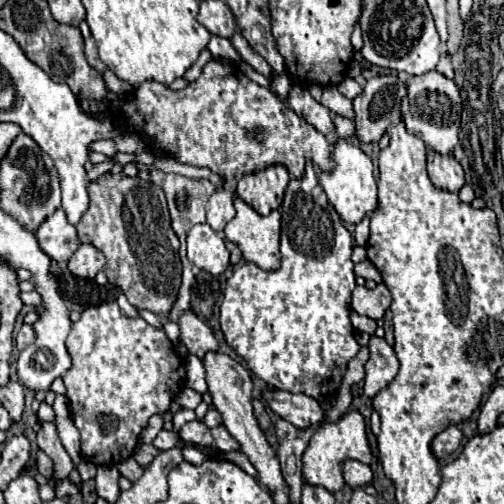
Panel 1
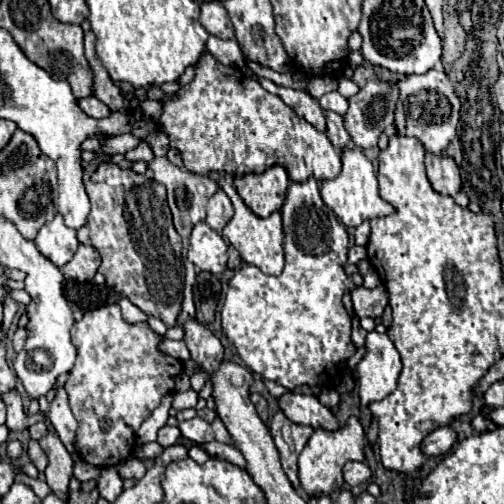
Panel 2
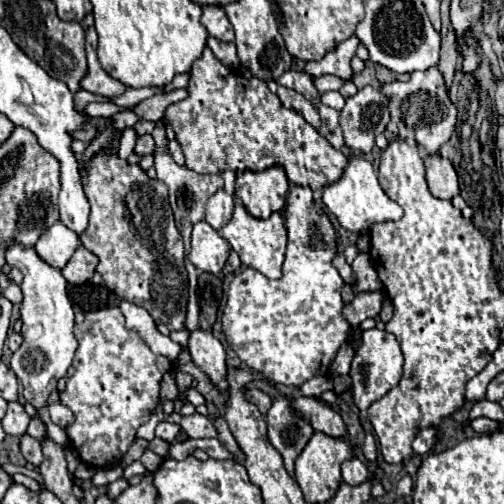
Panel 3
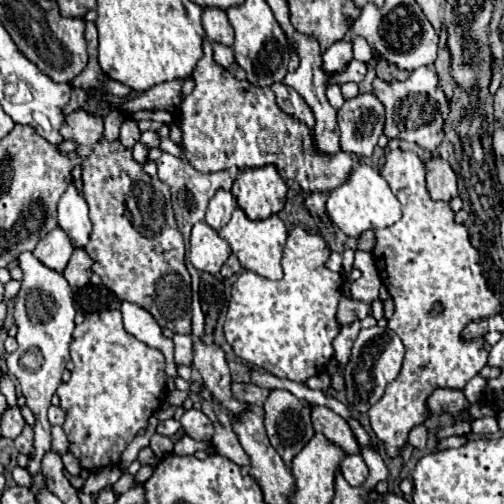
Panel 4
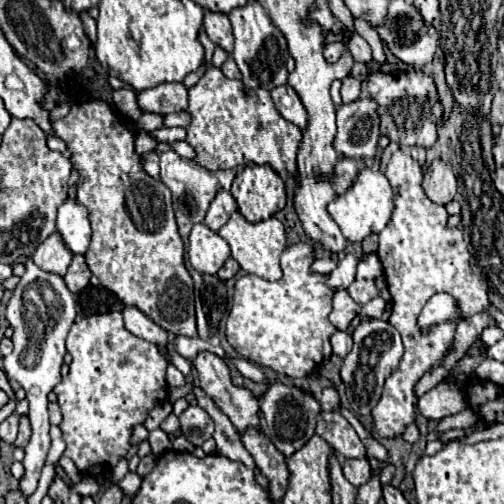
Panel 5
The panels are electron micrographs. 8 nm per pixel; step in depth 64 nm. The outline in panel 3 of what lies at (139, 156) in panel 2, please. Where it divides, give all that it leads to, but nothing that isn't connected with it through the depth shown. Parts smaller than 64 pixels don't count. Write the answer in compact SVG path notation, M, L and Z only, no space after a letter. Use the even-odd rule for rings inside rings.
M144 134L144 136L140 136L140 138L138 138L138 142L136 142L136 148L134 148L134 152L136 152L136 154L140 154L140 156L152 154L152 152L154 152L154 138L152 138L150 134Z

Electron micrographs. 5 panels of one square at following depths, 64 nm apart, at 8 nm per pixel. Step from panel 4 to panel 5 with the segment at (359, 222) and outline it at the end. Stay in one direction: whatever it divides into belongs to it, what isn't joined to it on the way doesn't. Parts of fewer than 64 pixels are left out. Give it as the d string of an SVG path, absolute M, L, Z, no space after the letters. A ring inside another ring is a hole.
M364 168L360 170L354 186L342 196L338 196L332 204L328 204L328 214L340 226L348 242L362 242L370 234L382 232L384 226L388 224L392 216L392 186L388 184L384 174Z

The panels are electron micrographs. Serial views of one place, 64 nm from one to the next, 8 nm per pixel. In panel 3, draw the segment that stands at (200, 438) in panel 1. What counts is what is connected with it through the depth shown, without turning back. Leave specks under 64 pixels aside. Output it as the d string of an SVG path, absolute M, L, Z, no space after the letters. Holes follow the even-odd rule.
M194 412L190 416L182 416L180 426L190 438L216 438L216 428L214 428L212 420L198 412Z

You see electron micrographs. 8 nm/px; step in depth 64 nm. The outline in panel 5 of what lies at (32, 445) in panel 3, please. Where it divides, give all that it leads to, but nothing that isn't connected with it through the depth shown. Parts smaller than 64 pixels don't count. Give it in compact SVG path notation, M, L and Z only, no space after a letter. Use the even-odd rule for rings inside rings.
M22 414L20 416L20 428L18 428L18 438L16 438L16 446L20 446L20 448L24 448L24 444L28 444L28 440L30 440L30 434L32 434L32 428L30 428L30 420L28 420L28 416L26 414Z

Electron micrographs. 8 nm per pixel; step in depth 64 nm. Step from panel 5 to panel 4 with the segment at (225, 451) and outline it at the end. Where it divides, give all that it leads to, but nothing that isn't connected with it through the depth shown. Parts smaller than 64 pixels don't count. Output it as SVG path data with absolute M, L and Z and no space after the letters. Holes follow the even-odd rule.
M202 398L202 412L212 420L212 424L216 428L216 432L212 436L212 444L216 448L216 452L240 466L248 466L250 458L244 452L244 448L240 446L236 432L232 430L232 418L226 412L222 412L222 408L210 398Z

